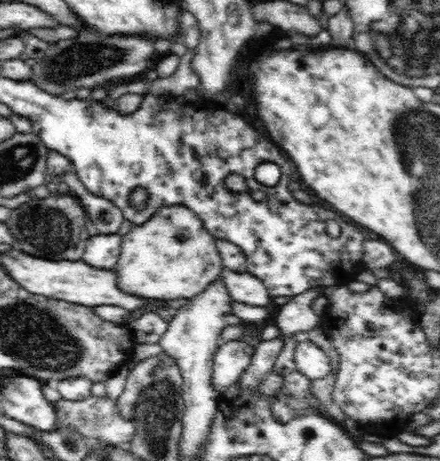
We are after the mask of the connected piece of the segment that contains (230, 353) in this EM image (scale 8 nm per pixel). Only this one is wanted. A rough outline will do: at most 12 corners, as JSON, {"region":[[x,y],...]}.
{"region":[[222,342],[211,383],[227,391],[251,363],[245,342]]}

